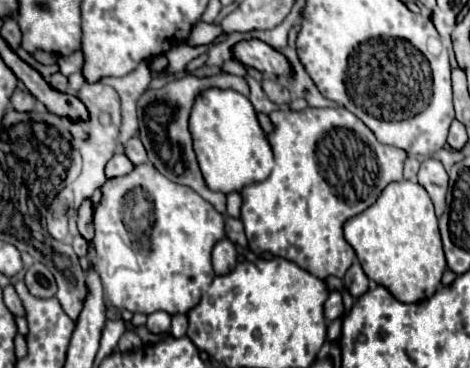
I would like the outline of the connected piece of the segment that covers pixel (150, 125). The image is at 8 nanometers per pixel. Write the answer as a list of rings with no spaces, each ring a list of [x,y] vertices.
[[[187,74],[181,80],[169,82],[161,90],[143,92],[143,96],[139,98],[139,106],[137,106],[139,108],[139,140],[143,142],[143,146],[147,150],[149,162],[163,176],[167,176],[169,180],[173,180],[177,184],[193,188],[201,198],[211,202],[217,212],[225,214],[225,196],[205,190],[205,182],[201,178],[201,170],[197,166],[195,154],[193,154],[193,140],[189,134],[189,110],[193,108],[193,98],[209,86],[231,88],[231,90],[237,90],[237,92],[249,96],[249,86],[243,76],[223,74],[223,76],[213,76],[213,78],[195,78],[195,76]]]

